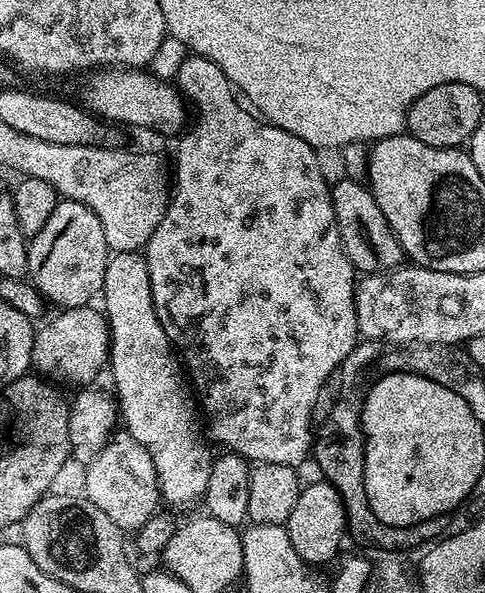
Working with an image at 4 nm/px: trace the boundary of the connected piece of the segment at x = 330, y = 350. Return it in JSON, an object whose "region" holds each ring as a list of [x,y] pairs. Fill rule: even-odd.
{"region":[[[189,54],[181,62],[173,80],[180,93],[193,105],[193,123],[178,137],[180,140],[179,149],[175,152],[175,172],[173,168],[173,195],[161,222],[153,230],[145,245],[153,306],[157,310],[157,318],[169,338],[172,349],[177,353],[189,377],[189,383],[201,409],[202,419],[205,421],[206,435],[214,443],[216,440],[221,446],[220,449],[235,452],[248,462],[280,464],[298,469],[299,464],[309,460],[309,453],[313,448],[311,411],[317,400],[317,394],[320,393],[325,380],[336,375],[335,367],[352,355],[361,340],[355,309],[357,273],[343,249],[337,218],[333,214],[331,184],[323,173],[322,166],[319,165],[320,153],[311,148],[309,142],[297,138],[297,134],[289,134],[289,130],[281,130],[268,124],[250,107],[242,103],[239,105],[235,101],[236,89],[229,82],[229,78],[225,78],[217,62],[204,56]]]}

